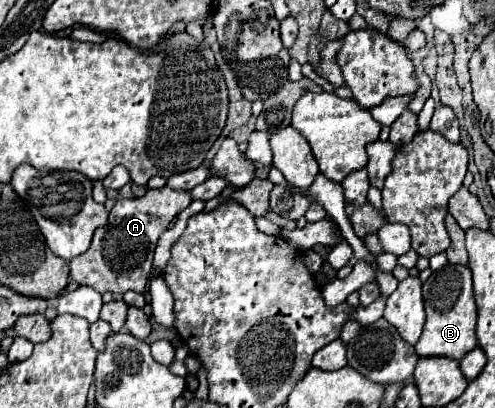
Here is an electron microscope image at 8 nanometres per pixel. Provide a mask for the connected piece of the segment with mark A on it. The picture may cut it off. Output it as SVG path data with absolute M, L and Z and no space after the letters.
M171 187L149 189L139 199L117 199L109 213L109 225L95 231L91 247L69 261L71 281L79 285L93 287L99 293L111 291L123 295L125 291L145 293L147 277L153 267L153 251L159 235L169 227L169 223L191 203L191 193Z

